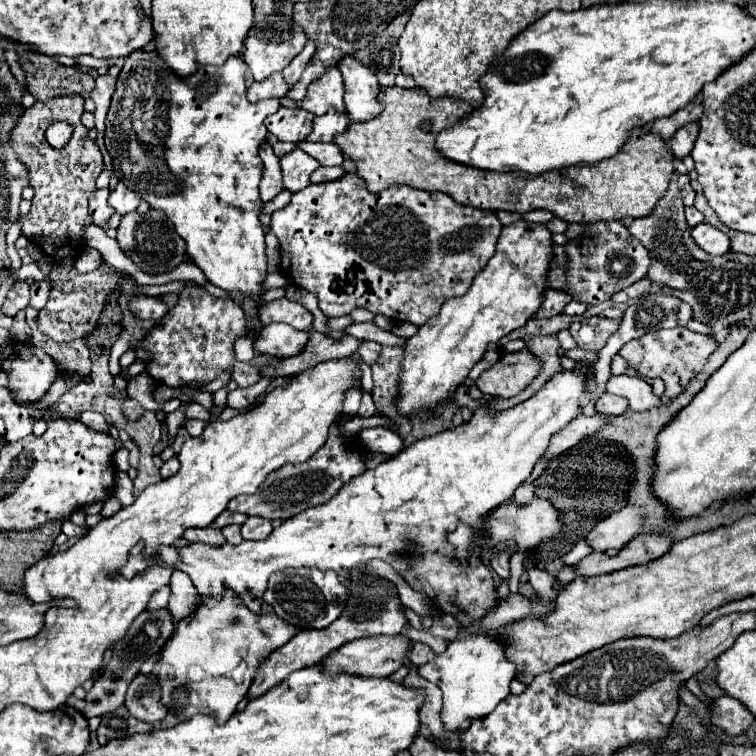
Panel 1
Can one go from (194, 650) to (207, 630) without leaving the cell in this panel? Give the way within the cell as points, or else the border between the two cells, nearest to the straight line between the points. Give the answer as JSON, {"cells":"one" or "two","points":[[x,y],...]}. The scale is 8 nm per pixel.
{"cells":"one","points":[[205,642]]}

